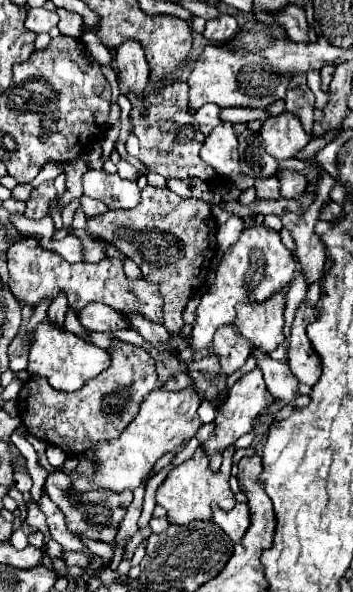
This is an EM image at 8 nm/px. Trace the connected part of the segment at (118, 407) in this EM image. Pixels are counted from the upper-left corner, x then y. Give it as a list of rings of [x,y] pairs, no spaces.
[[[112,340],[106,352],[110,354],[112,364],[76,392],[58,392],[44,376],[30,376],[18,394],[18,412],[26,430],[46,444],[64,448],[68,458],[102,440],[118,438],[128,422],[138,414],[144,396],[158,386],[156,362],[144,348]]]

